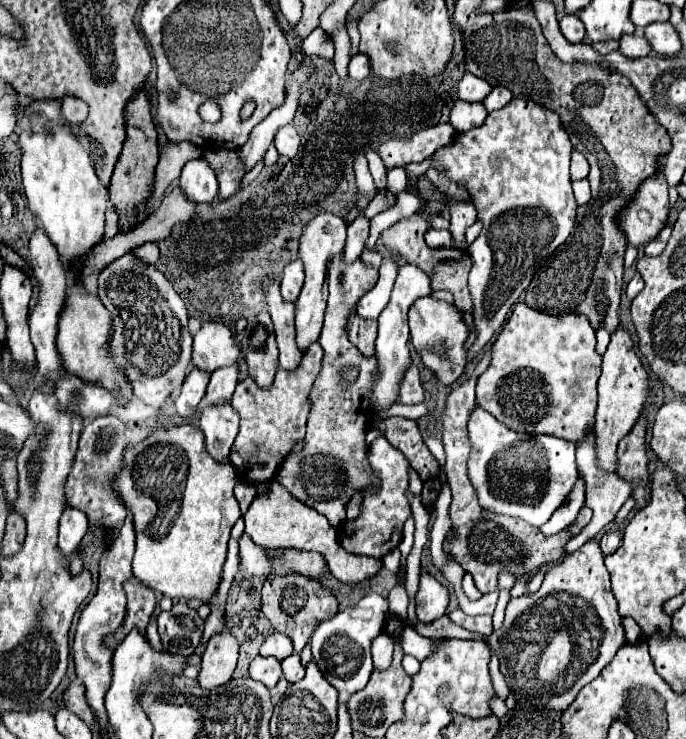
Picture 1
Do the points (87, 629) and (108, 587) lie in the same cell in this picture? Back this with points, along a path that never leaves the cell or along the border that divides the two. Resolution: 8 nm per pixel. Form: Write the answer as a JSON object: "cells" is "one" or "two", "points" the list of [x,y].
{"cells":"one","points":[[101,606]]}

